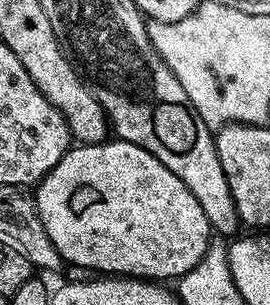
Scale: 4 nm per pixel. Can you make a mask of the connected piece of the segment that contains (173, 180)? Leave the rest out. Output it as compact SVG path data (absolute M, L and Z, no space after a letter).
M116 137L110 138L104 143L70 146L59 161L59 165L55 165L55 169L48 171L41 182L36 184L35 202L39 217L43 221L43 229L47 229L47 237L51 237L51 245L55 245L62 260L66 264L74 263L77 267L86 267L89 273L104 273L109 277L128 277L150 281L169 281L165 279L177 281L189 270L195 269L195 265L199 265L200 259L207 253L211 244L211 237L209 237L211 228L207 221L207 213L203 213L203 209L199 206L199 201L195 201L191 189L187 189L187 185L183 185L183 181L178 175L171 173L171 169L167 169L167 165L163 165L163 161L159 161L151 153L147 153L147 149Z

